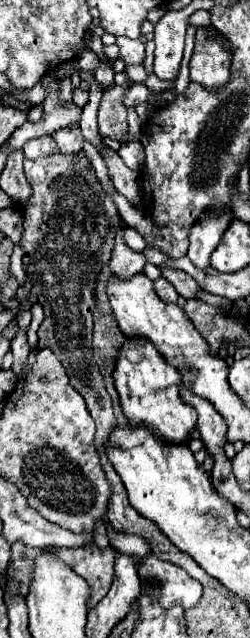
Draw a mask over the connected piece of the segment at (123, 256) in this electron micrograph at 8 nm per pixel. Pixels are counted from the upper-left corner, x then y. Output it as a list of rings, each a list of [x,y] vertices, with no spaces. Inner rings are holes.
[[[125,224],[119,226],[119,232],[115,236],[115,248],[113,248],[113,256],[111,256],[111,272],[121,278],[127,280],[131,278],[135,272],[141,272],[145,266],[145,254],[143,252],[135,252],[131,250],[125,240],[123,240],[123,232],[125,232]]]

